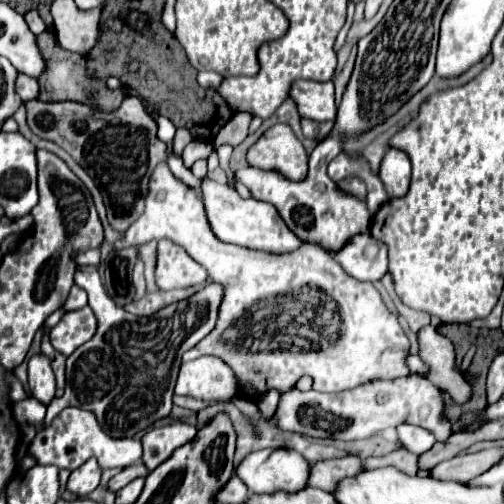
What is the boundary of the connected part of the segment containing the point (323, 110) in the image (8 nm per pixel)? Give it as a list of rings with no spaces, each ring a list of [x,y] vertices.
[[[298,80],[292,84],[289,97],[295,101],[300,117],[328,121],[337,115],[332,81]]]

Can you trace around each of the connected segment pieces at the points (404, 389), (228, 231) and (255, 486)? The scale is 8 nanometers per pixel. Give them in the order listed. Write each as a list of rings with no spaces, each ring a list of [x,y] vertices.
[[[408,375],[394,381],[370,381],[354,389],[340,391],[336,395],[318,391],[302,393],[298,389],[292,389],[280,397],[278,411],[270,423],[284,431],[294,431],[322,439],[330,437],[340,441],[368,439],[382,429],[398,427],[402,423],[428,429],[430,433],[434,433],[436,441],[446,441],[452,435],[450,423],[444,415],[442,391],[420,375]]]
[[[208,177],[202,179],[200,191],[202,191],[202,201],[204,201],[210,229],[220,241],[234,243],[248,249],[266,249],[270,253],[288,253],[302,245],[302,241],[286,227],[286,223],[282,221],[274,205],[256,201],[252,197],[242,199],[230,185],[220,185]]]
[[[262,449],[250,453],[240,467],[236,469],[236,475],[248,485],[252,493],[276,493],[276,491],[286,491],[286,493],[296,493],[306,487],[308,483],[308,467],[310,463],[292,449]]]

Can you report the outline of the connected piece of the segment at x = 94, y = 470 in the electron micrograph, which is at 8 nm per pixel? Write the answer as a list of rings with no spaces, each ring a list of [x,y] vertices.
[[[88,459],[84,465],[80,465],[78,469],[74,469],[70,473],[68,491],[76,493],[80,497],[86,497],[100,485],[100,477],[102,477],[102,469],[96,463],[96,459]]]

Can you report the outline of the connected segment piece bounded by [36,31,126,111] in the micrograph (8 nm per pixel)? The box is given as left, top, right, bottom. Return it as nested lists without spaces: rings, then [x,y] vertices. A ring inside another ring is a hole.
[[[44,31],[42,35],[36,37],[36,43],[40,45],[40,53],[44,57],[46,63],[46,71],[38,77],[40,83],[40,101],[66,101],[66,99],[74,99],[80,103],[88,103],[92,107],[100,107],[100,109],[116,109],[116,105],[122,103],[122,99],[126,97],[126,89],[108,89],[106,83],[102,79],[94,79],[90,75],[86,75],[86,65],[84,65],[84,55],[80,53],[68,53],[64,51],[56,37],[50,35],[48,31]]]

